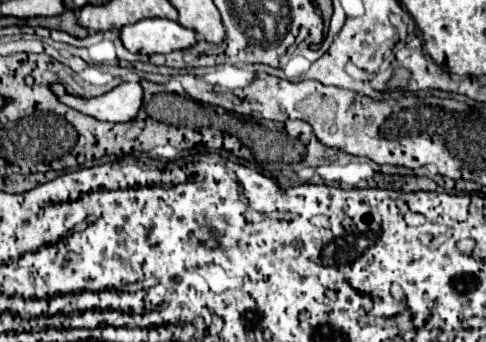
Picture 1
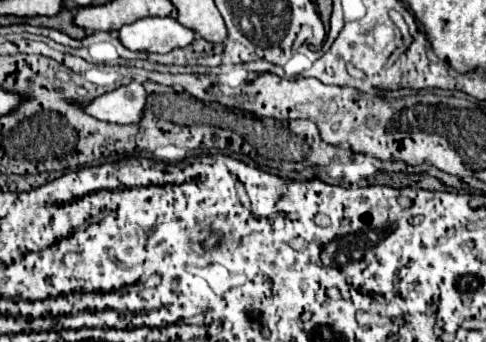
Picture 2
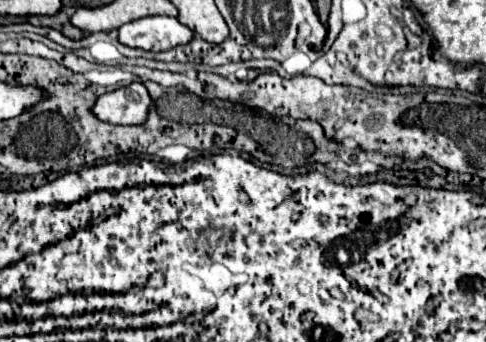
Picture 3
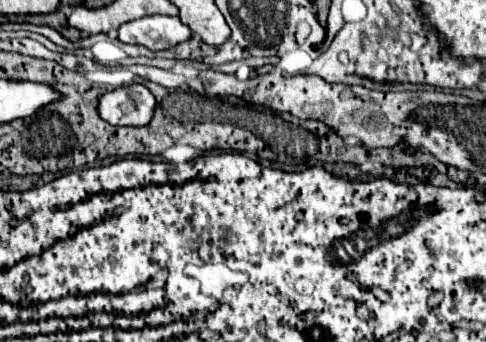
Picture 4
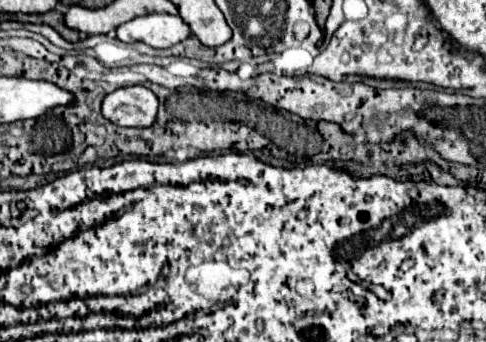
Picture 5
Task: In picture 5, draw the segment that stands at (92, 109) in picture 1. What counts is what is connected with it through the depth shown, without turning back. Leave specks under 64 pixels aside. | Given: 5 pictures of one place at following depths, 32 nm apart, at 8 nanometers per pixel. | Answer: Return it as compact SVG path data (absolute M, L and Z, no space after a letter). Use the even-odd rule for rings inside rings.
M126 86L104 96L102 116L116 126L152 126L158 98L146 86Z

